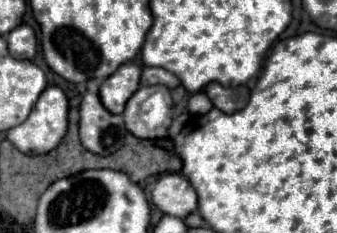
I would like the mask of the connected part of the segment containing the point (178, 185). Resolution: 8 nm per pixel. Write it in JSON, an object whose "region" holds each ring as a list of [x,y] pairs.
{"region":[[[164,173],[158,177],[156,187],[152,191],[152,203],[166,215],[174,217],[188,217],[198,209],[198,197],[180,173]]]}

